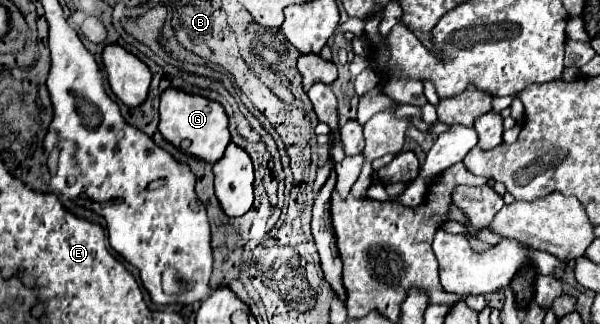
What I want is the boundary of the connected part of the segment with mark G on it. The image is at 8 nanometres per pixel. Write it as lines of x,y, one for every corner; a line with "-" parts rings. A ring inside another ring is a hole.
167,89
161,95
161,107
159,107
159,131
163,135
165,141
169,141
171,145
179,147
181,141
191,141
187,155
205,161
205,163
215,163
223,157
231,137
229,137
229,127
227,127
227,115
225,109
219,103
211,103
205,97
199,95
185,95
183,91
177,89

